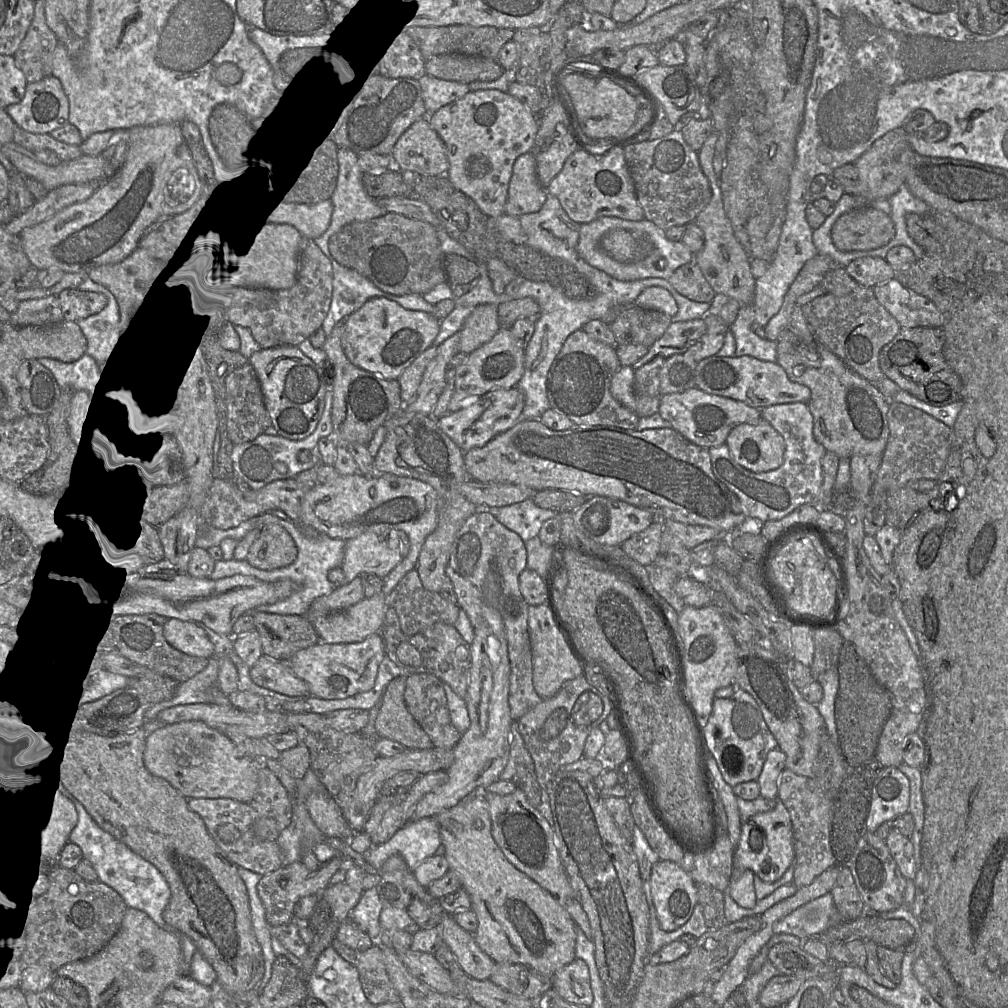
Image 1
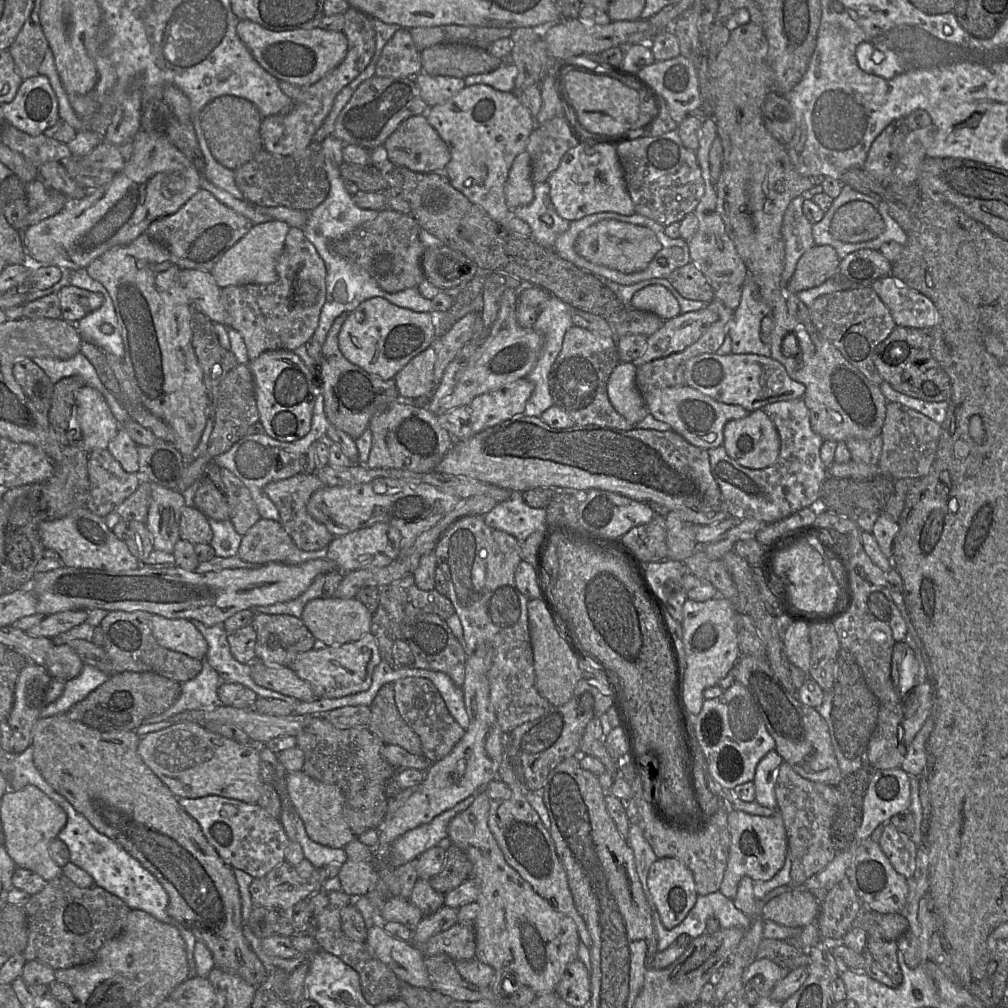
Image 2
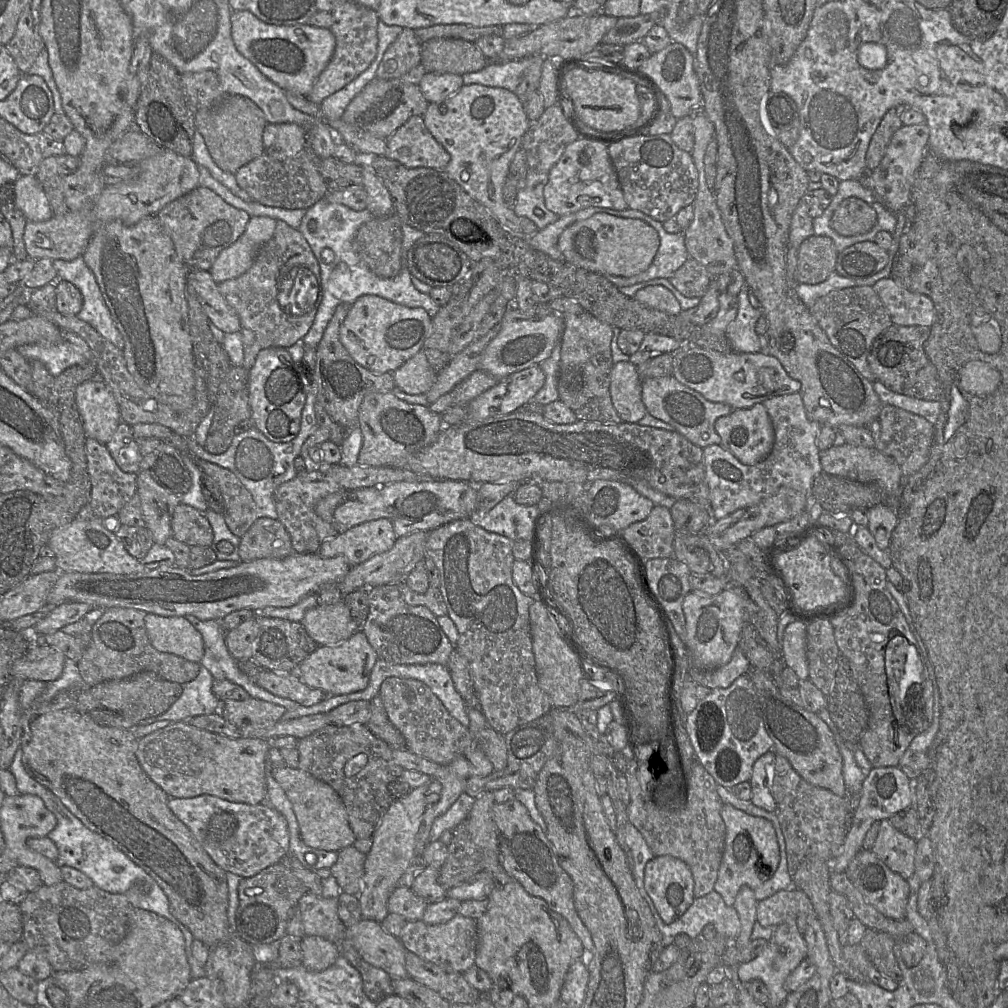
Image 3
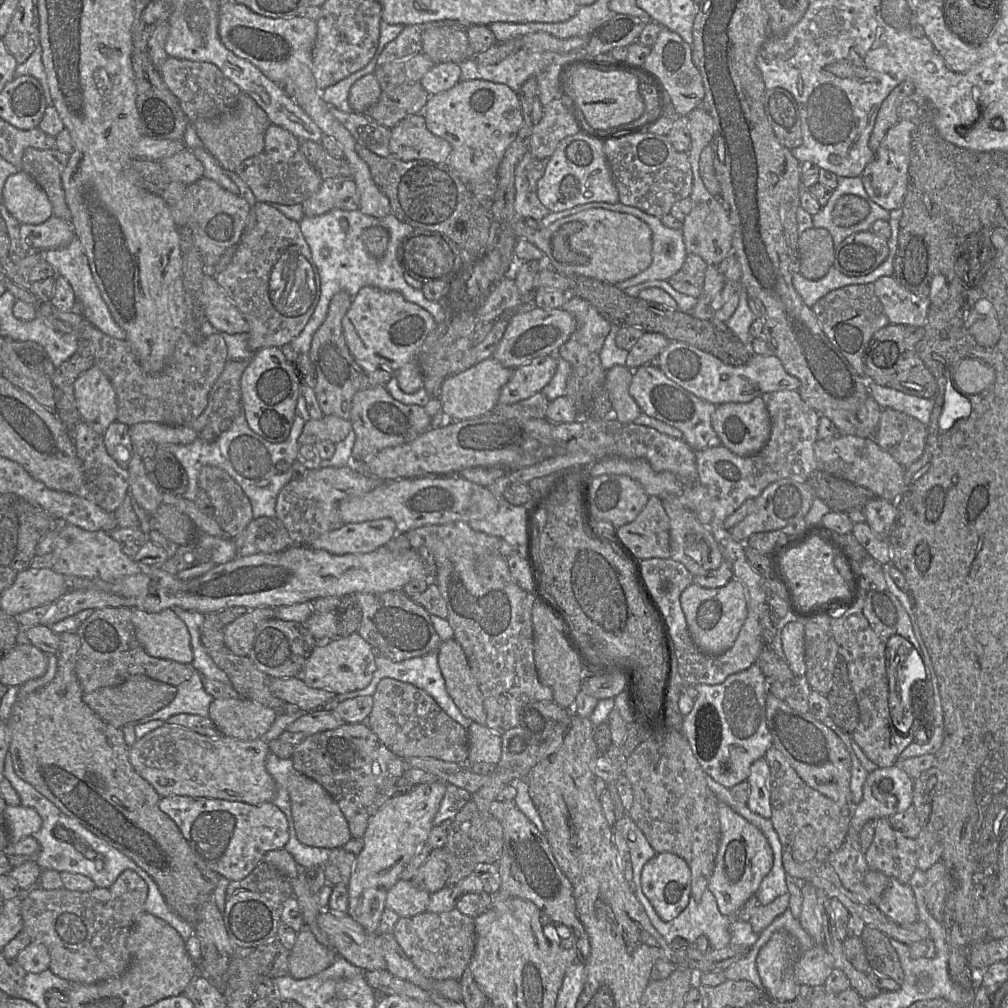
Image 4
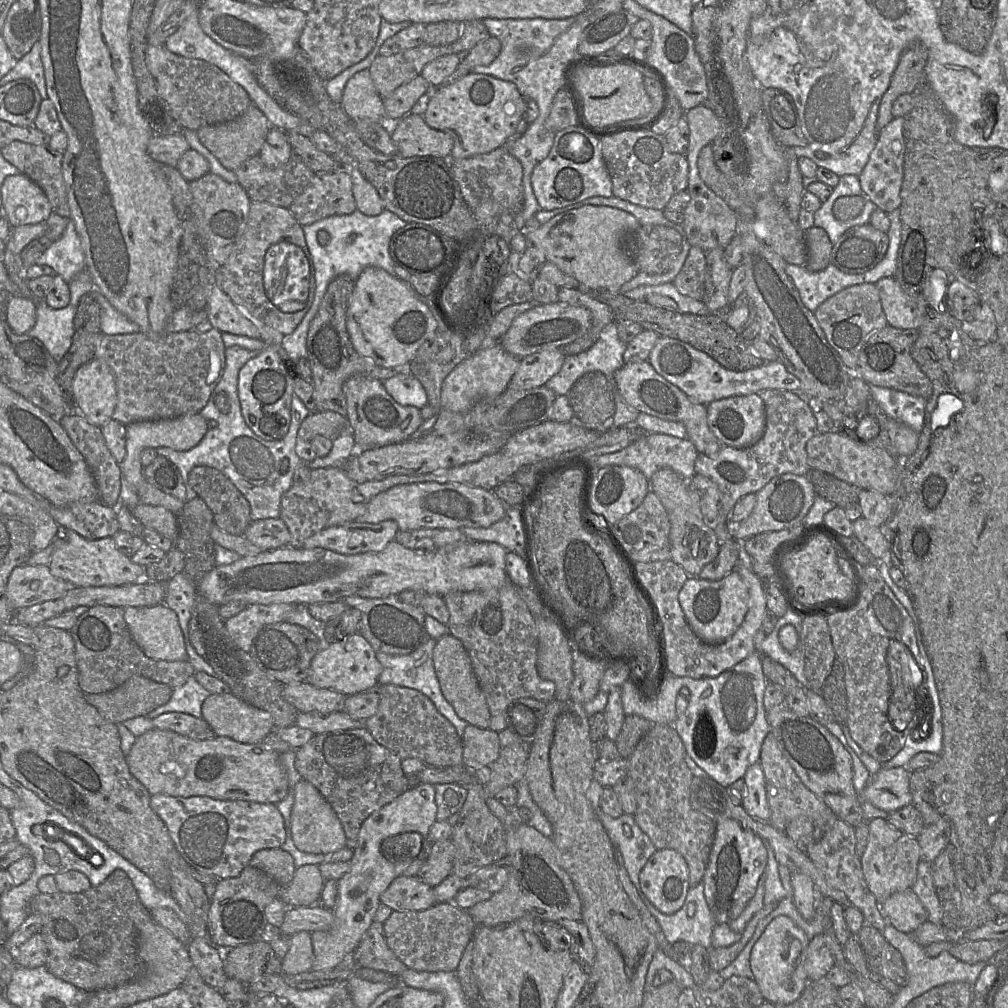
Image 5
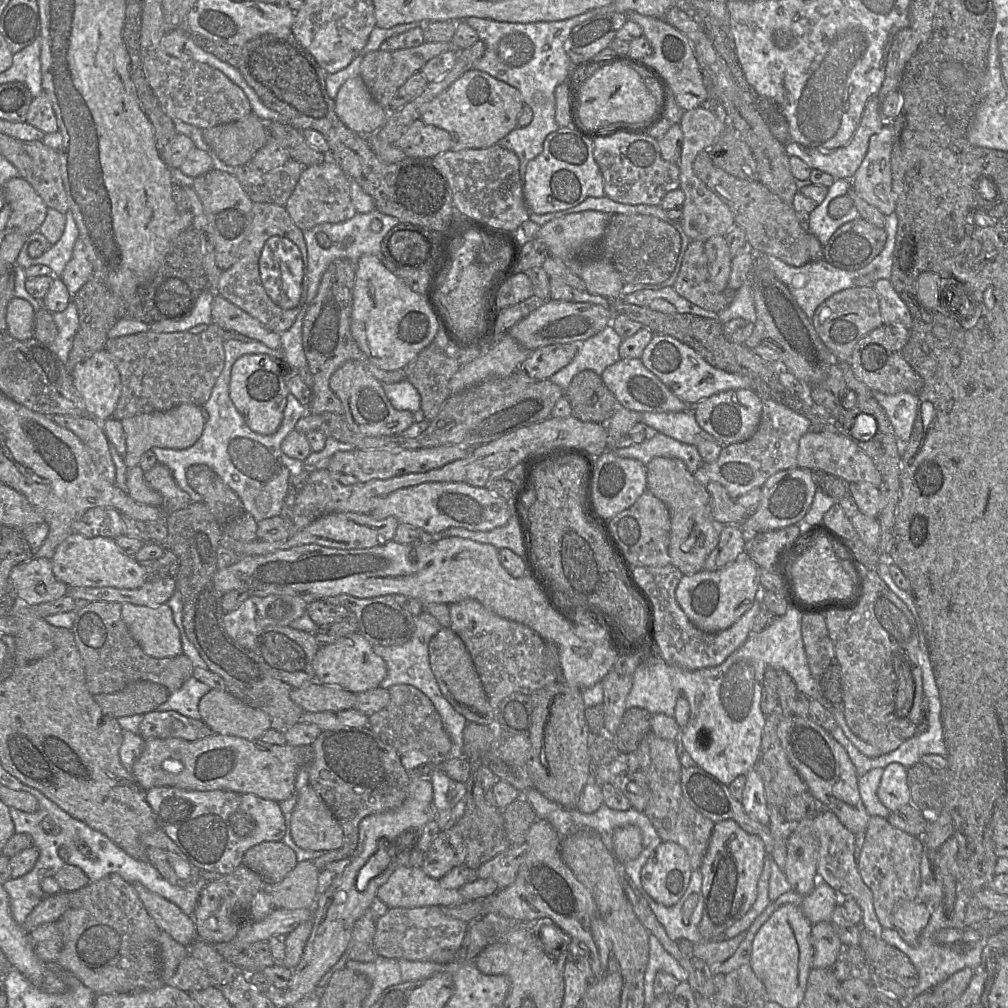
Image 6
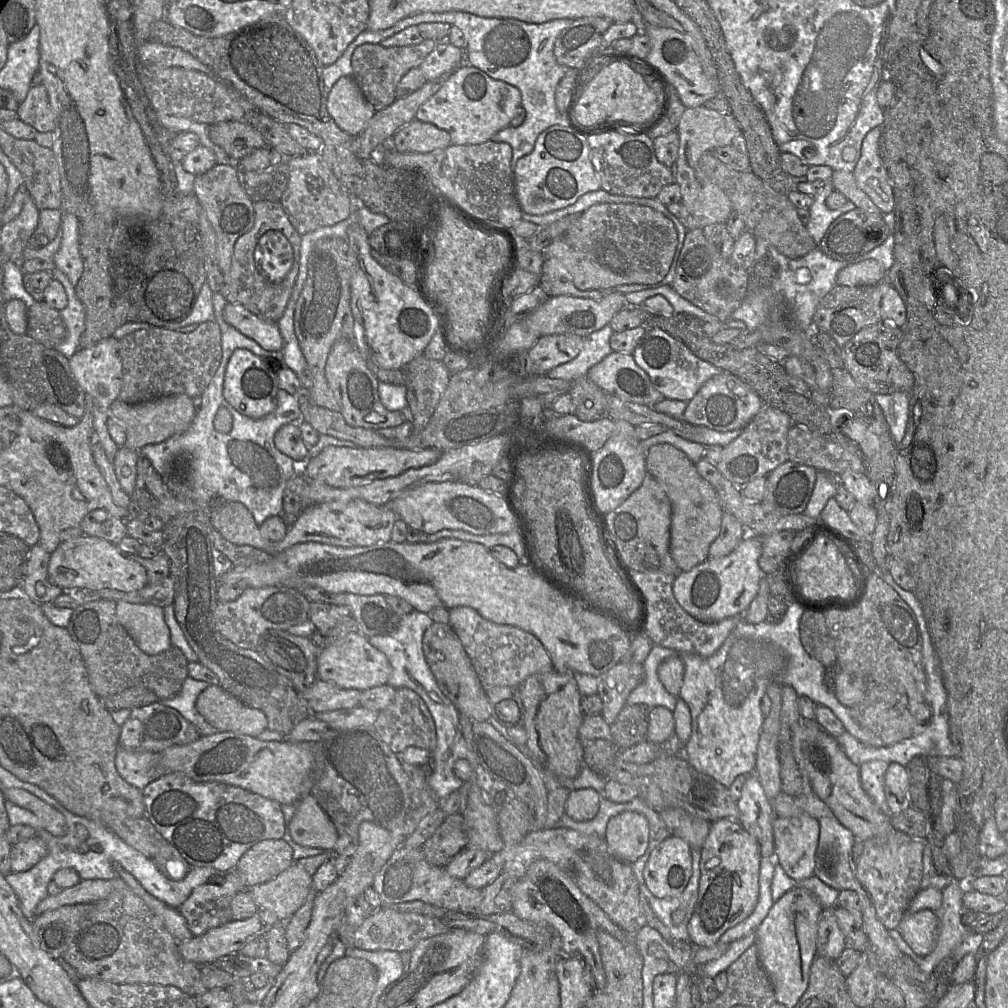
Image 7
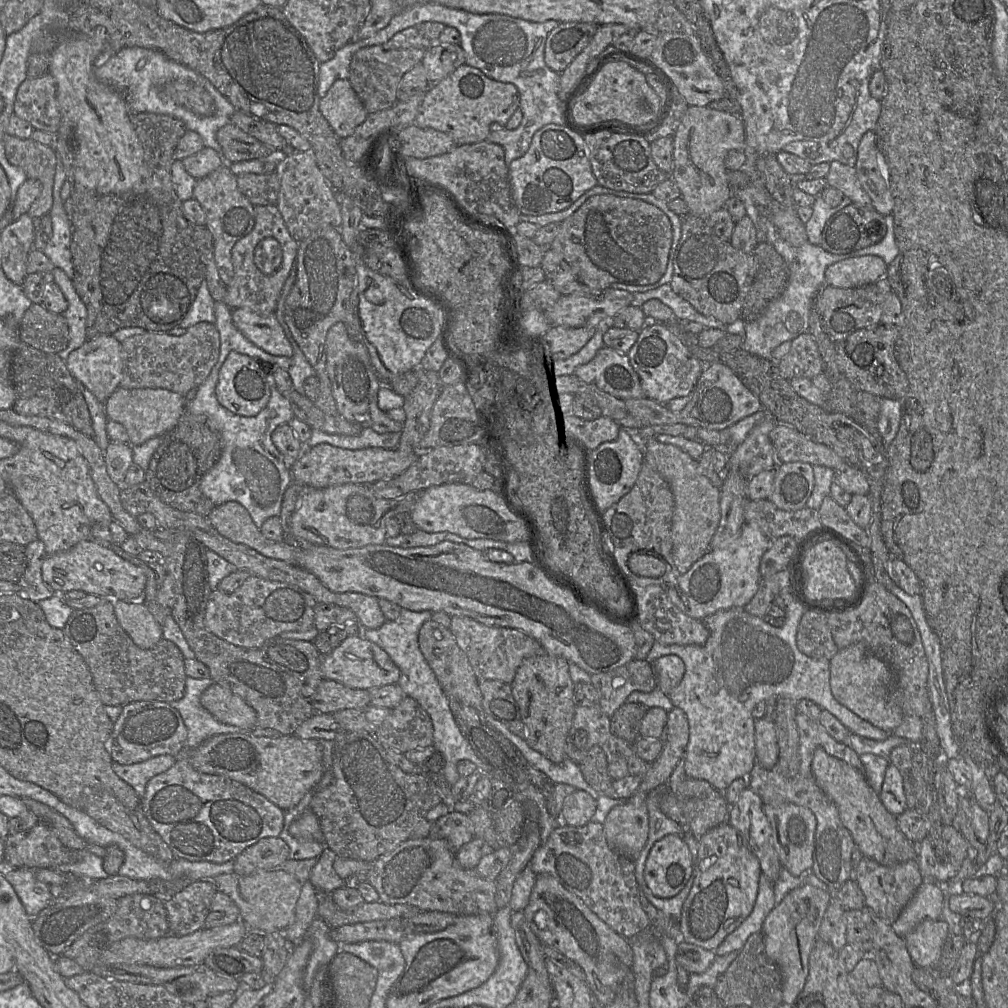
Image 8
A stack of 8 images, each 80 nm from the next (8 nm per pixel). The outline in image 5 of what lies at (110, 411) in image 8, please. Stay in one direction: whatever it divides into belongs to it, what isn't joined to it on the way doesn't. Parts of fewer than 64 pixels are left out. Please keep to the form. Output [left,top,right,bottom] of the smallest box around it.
[120,414,208,489]

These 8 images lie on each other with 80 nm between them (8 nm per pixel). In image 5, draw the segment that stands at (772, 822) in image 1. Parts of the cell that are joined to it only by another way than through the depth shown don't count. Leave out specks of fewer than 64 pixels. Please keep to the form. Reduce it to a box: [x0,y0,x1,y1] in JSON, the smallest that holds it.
[703,819,767,924]

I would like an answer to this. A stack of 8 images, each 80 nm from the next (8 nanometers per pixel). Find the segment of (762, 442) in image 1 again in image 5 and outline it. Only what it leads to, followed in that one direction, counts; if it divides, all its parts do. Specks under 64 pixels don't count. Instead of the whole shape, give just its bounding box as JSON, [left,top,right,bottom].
[706,393,765,447]

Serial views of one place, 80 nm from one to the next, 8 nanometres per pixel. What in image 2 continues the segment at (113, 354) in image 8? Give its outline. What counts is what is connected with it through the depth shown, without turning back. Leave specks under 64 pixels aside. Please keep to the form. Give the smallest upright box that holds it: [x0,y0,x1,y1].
[76,386,121,451]

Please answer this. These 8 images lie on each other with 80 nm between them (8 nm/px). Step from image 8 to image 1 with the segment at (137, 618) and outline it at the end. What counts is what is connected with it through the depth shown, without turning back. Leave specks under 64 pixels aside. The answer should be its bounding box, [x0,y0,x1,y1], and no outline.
[163,618,214,658]

